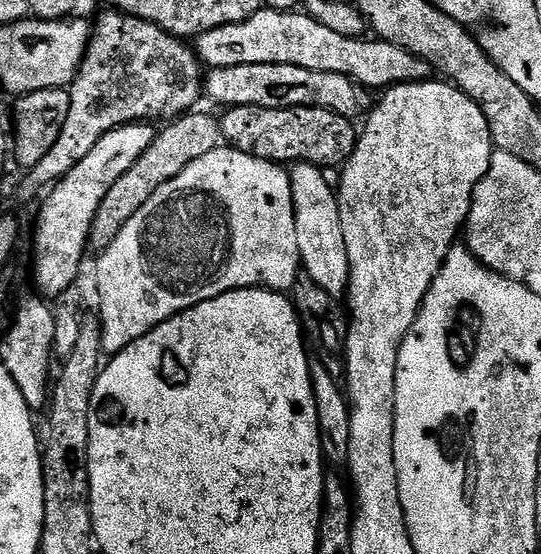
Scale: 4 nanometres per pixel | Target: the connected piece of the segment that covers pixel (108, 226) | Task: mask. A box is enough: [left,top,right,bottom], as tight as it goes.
[91,113,223,249]

